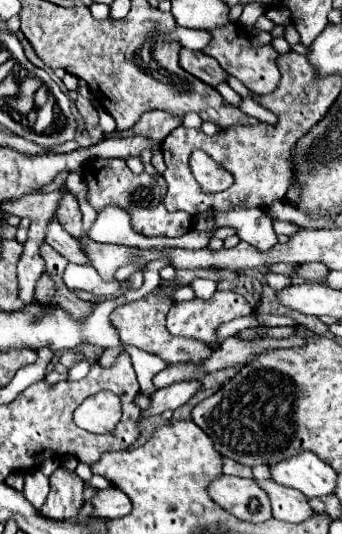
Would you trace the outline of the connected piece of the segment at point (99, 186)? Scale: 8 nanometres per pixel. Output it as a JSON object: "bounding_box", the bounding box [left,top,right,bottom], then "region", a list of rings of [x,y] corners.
{"bounding_box":[83,158,192,236],"region":[[[109,158],[109,160],[89,160],[83,168],[83,178],[89,184],[89,204],[95,210],[101,210],[105,204],[117,204],[131,214],[133,228],[147,236],[183,236],[192,228],[192,216],[183,211],[167,212],[163,206],[163,190],[161,178],[151,176],[147,172],[133,174],[125,160]]]}

